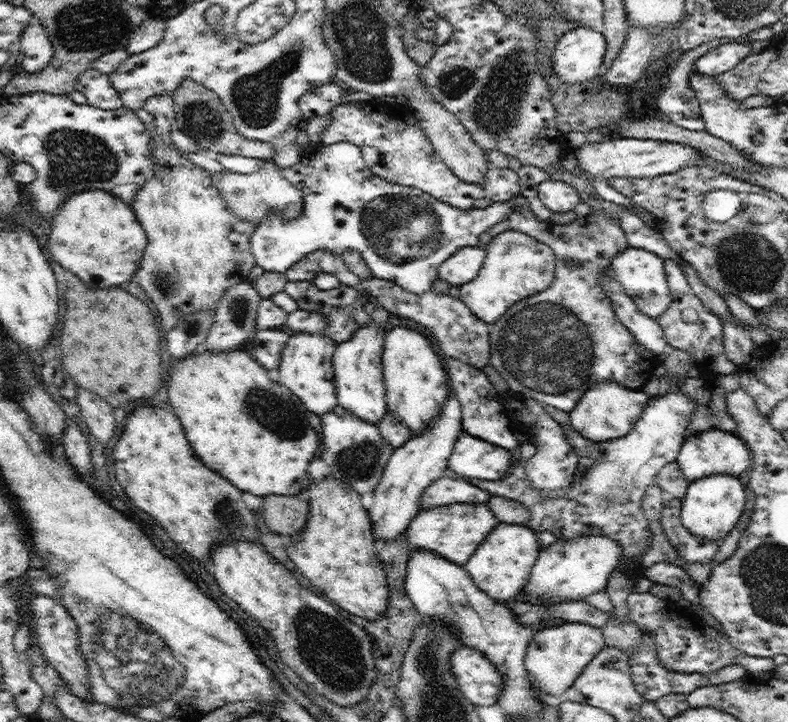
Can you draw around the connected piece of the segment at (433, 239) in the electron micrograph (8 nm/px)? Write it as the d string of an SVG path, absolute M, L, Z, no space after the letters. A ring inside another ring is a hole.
M337 142L334 144L324 145L318 143L314 145L312 149L306 150L305 154L294 166L282 169L286 180L292 182L292 184L302 191L302 212L300 216L294 218L294 220L284 220L280 214L274 214L274 210L268 212L268 216L256 227L256 231L252 233L252 238L250 239L250 248L252 254L256 260L256 265L261 266L265 271L276 271L285 273L292 264L298 262L304 255L310 252L318 250L328 250L334 254L341 255L346 251L346 249L354 249L360 252L362 258L366 261L368 268L370 268L372 274L375 277L391 280L393 283L399 284L402 288L412 292L413 294L425 294L433 290L432 285L437 279L437 272L440 264L447 261L452 254L458 249L462 249L467 246L480 245L480 236L484 231L487 231L494 224L498 224L504 216L508 216L512 210L514 210L514 198L508 199L507 201L492 201L489 205L484 208L477 208L474 206L472 209L460 209L452 207L452 205L446 204L443 200L438 200L428 193L421 191L420 189L414 187L407 187L403 184L392 183L386 179L380 178L374 174L371 174L370 169L366 166L365 160L363 159L362 152L356 144L350 142Z

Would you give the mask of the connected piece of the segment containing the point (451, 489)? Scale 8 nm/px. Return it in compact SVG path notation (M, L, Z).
M440 477L432 482L422 495L422 505L420 510L428 510L428 508L436 508L436 506L446 506L458 504L460 502L488 502L491 494L482 490L476 484L468 482L462 478Z

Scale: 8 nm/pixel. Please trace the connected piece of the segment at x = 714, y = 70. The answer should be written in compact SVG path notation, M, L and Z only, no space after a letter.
M746 39L724 43L700 55L694 67L701 75L718 76L740 64L744 58L752 54L751 49L752 44Z

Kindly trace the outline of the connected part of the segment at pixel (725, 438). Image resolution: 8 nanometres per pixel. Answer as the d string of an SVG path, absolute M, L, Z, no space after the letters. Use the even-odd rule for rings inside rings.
M718 428L688 434L676 461L686 480L690 483L712 474L739 475L744 477L752 466L751 450L746 442L733 432Z

